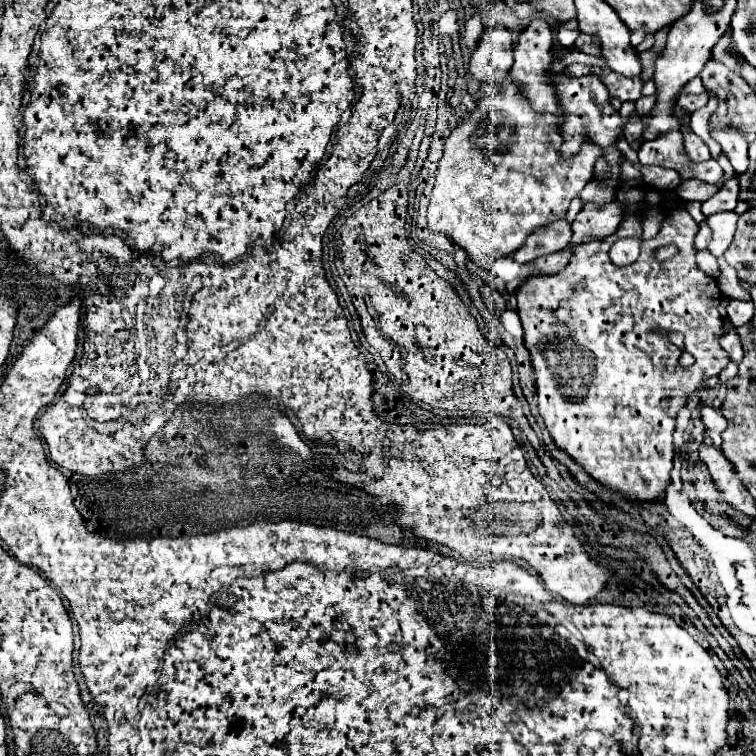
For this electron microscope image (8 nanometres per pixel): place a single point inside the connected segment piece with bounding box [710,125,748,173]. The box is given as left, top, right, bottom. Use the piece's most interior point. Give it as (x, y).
(735, 145)

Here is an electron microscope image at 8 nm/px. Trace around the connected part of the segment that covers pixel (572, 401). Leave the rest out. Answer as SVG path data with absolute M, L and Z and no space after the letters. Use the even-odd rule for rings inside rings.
M644 183L644 201L638 201L632 211L624 213L616 233L576 245L564 271L556 275L532 275L514 293L516 311L526 327L526 335L550 337L550 341L538 343L536 351L530 351L536 373L538 411L546 429L554 443L568 451L586 473L632 501L664 499L674 459L676 413L706 377L718 375L728 365L728 353L720 347L720 337L724 335L724 321L718 313L722 293L716 281L702 273L696 263L698 249L694 247L694 237L698 223L682 203L678 195L656 195L656 189ZM652 207L658 209L664 219L658 235L644 241L642 221ZM624 237L642 241L640 257L632 265L616 267L608 251L614 241ZM666 243L678 245L680 253L668 261L656 261L652 251ZM668 331L680 331L684 335L684 349L696 357L692 367L680 367L678 357L682 349L670 343Z

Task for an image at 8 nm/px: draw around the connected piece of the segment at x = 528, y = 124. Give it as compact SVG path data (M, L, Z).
M520 89L490 91L484 95L476 103L476 109L456 125L446 139L428 205L428 227L446 233L452 243L466 249L476 265L490 269L494 259L518 251L534 229L564 217L570 201L590 181L592 167L603 156L603 150L584 137L579 153L572 159L562 159L562 153L558 151L558 135L554 133L556 123L558 117L554 113L536 113Z

